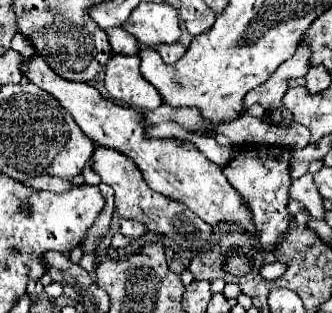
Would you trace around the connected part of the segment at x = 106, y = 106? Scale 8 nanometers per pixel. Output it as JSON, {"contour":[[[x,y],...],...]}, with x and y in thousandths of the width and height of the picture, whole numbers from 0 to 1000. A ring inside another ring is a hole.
{"contour":[[[108,166],[90,192],[72,192],[60,204],[60,224],[84,249],[84,262],[151,294],[217,364],[241,415],[265,441],[277,441],[295,466],[337,473],[380,492],[422,537],[452,601],[464,601],[470,613],[494,620],[512,639],[536,639],[560,652],[584,684],[596,684],[633,722],[657,722],[669,709],[711,716],[729,741],[753,754],[777,754],[777,735],[759,716],[759,684],[747,677],[747,658],[735,652],[723,620],[687,588],[681,562],[669,556],[669,537],[633,518],[620,498],[608,498],[608,486],[584,460],[548,460],[518,441],[446,447],[434,435],[422,351],[380,345],[380,339],[343,332],[337,319],[307,313],[307,300],[271,268],[187,256],[181,243],[169,243],[169,230],[157,230],[157,217],[145,217],[145,204]]]}

